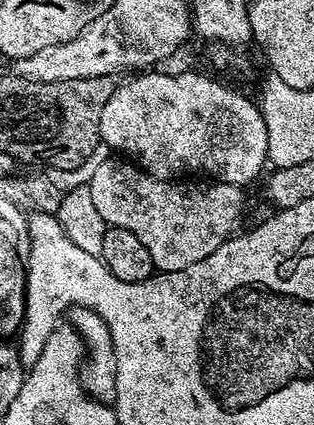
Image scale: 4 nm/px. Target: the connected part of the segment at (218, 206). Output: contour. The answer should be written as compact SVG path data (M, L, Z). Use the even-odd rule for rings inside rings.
M114 159L118 160L102 160L95 166L94 173L88 181L92 202L107 226L132 230L132 234L140 238L148 254L152 254L152 262L158 272L184 270L184 266L192 266L192 262L200 262L208 258L212 250L216 250L225 240L230 239L235 231L234 223L242 212L243 189L239 185L206 178L195 179L198 180L195 184L186 184L190 182L183 182L178 178L161 180L155 176L149 176L138 167L137 163L129 159Z

